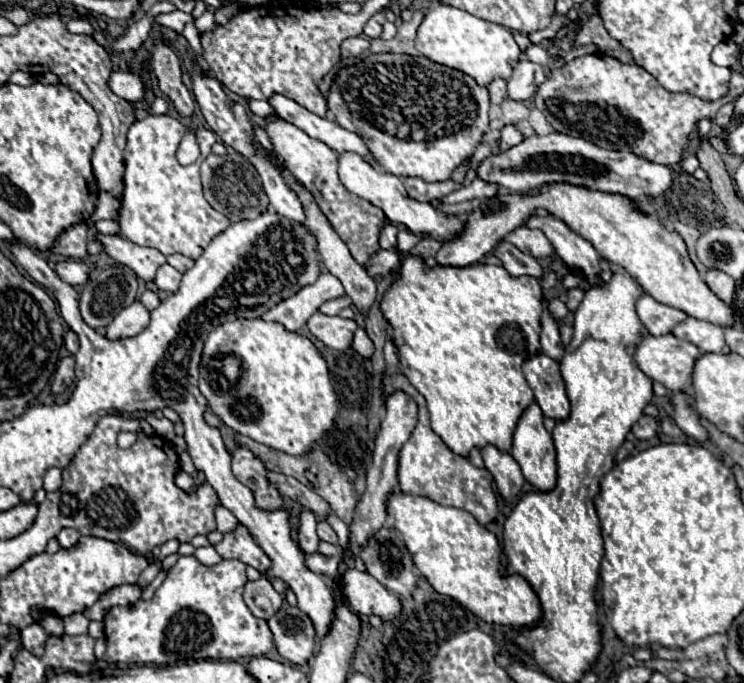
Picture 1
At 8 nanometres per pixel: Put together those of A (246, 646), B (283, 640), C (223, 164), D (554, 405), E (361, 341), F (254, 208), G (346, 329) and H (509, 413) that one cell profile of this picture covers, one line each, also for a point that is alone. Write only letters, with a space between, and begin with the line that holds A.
A
B
C F
D
E
G
H

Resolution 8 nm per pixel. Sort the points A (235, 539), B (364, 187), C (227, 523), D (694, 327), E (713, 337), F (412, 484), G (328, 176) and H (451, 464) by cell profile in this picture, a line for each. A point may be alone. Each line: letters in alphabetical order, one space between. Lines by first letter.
A
B
C
D E
F H
G

